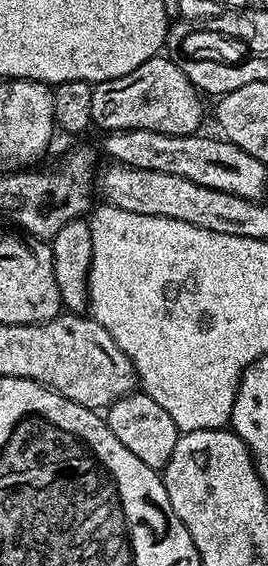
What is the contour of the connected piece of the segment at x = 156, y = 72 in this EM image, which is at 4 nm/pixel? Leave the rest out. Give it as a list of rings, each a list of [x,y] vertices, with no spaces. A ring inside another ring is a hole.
[[[157,56],[151,58],[150,60],[146,60],[146,64],[138,64],[138,68],[134,68],[134,72],[126,72],[126,76],[118,76],[114,80],[106,80],[105,82],[97,82],[92,87],[92,99],[90,100],[90,108],[92,109],[92,121],[98,127],[101,126],[101,131],[111,132],[113,130],[137,130],[138,128],[146,128],[150,132],[162,132],[163,134],[173,134],[174,136],[182,136],[183,134],[195,134],[197,131],[201,129],[200,127],[200,101],[202,101],[201,95],[198,93],[196,87],[190,84],[190,80],[186,80],[186,72],[182,67],[180,67],[179,61],[173,60],[172,62],[168,58],[164,58],[165,56]]]

